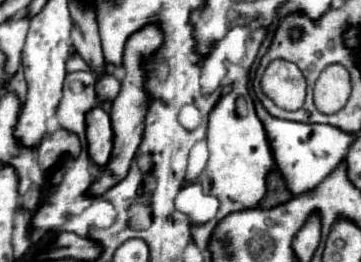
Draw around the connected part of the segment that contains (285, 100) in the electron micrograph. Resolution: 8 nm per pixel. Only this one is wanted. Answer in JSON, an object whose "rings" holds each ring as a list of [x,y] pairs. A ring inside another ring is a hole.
{"rings":[[[274,60],[264,72],[262,90],[276,106],[284,110],[298,110],[306,98],[306,80],[296,64]]]}

